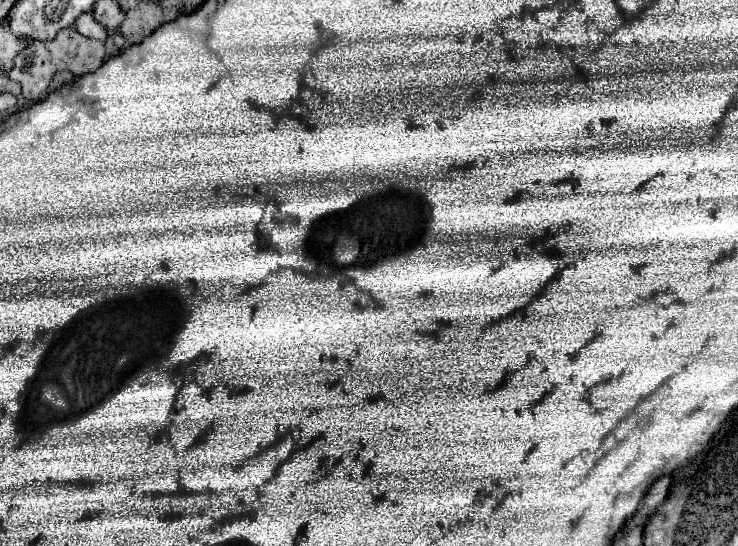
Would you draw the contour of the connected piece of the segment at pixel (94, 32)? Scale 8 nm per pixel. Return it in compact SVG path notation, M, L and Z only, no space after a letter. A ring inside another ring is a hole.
M86 12L80 18L76 18L76 30L84 36L90 36L96 40L106 40L106 28L100 22L96 22L92 12Z

